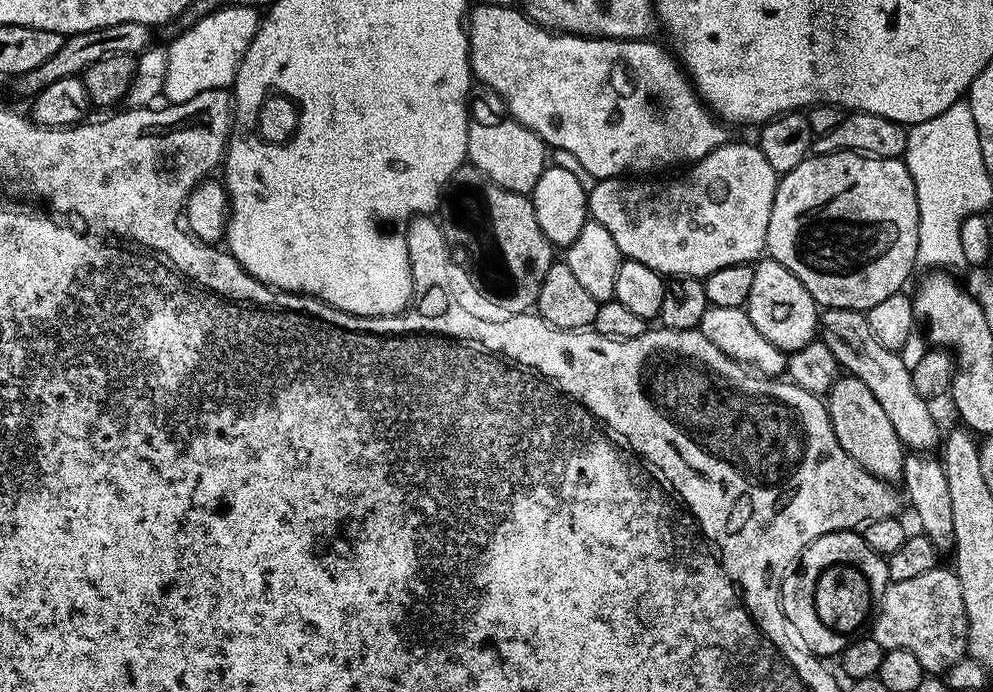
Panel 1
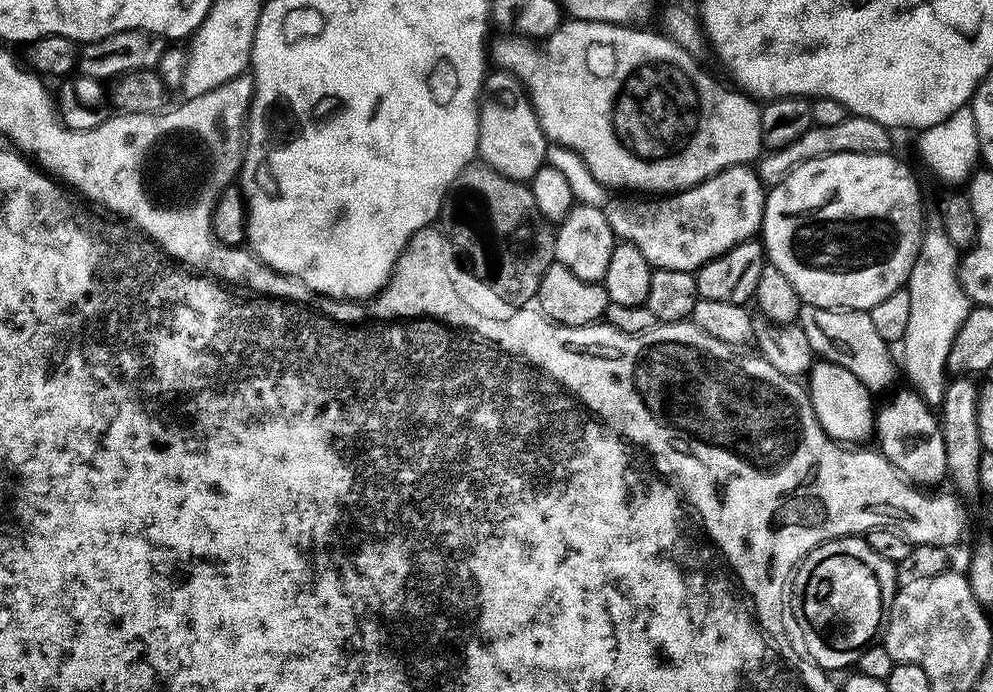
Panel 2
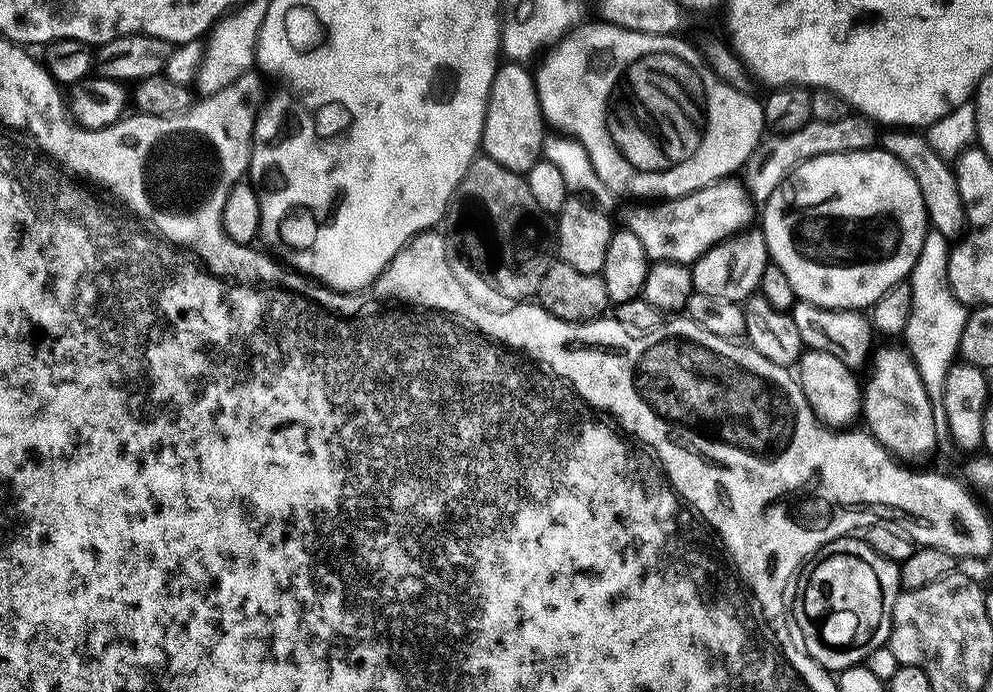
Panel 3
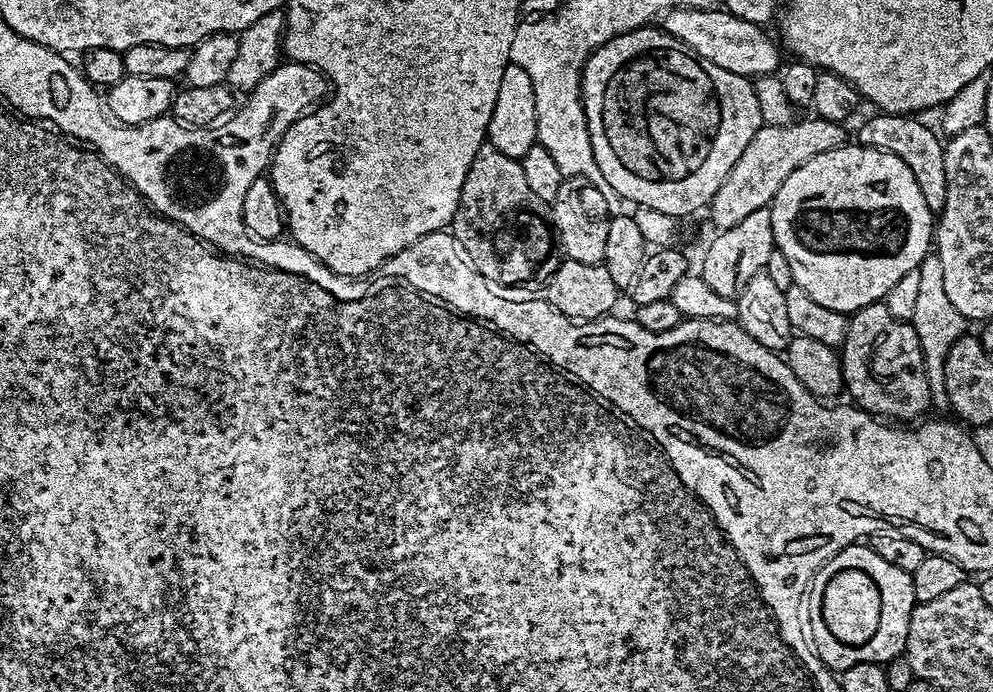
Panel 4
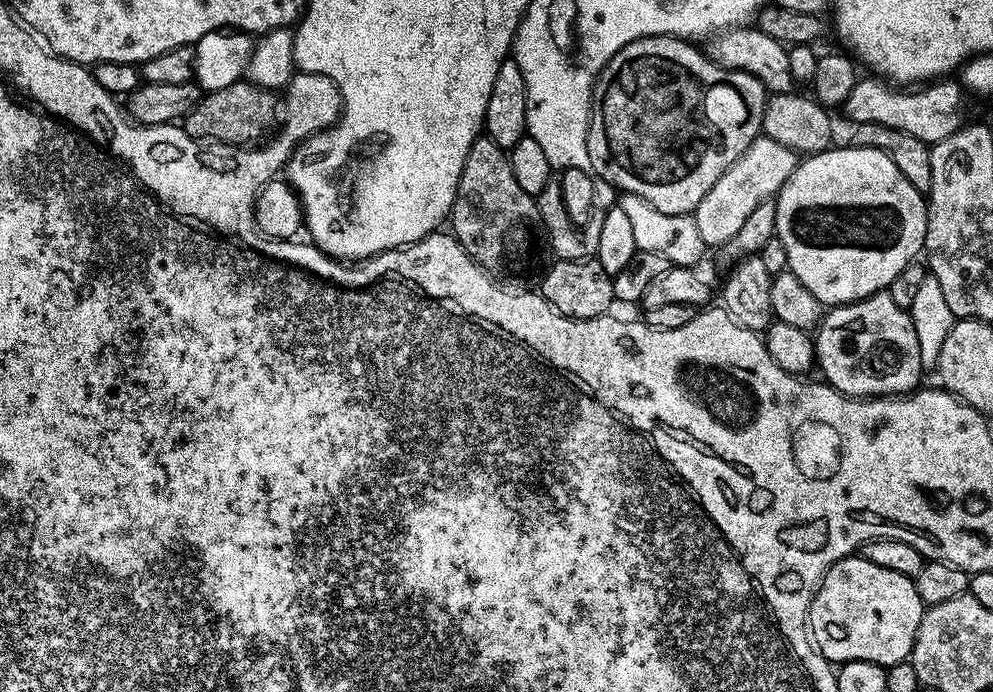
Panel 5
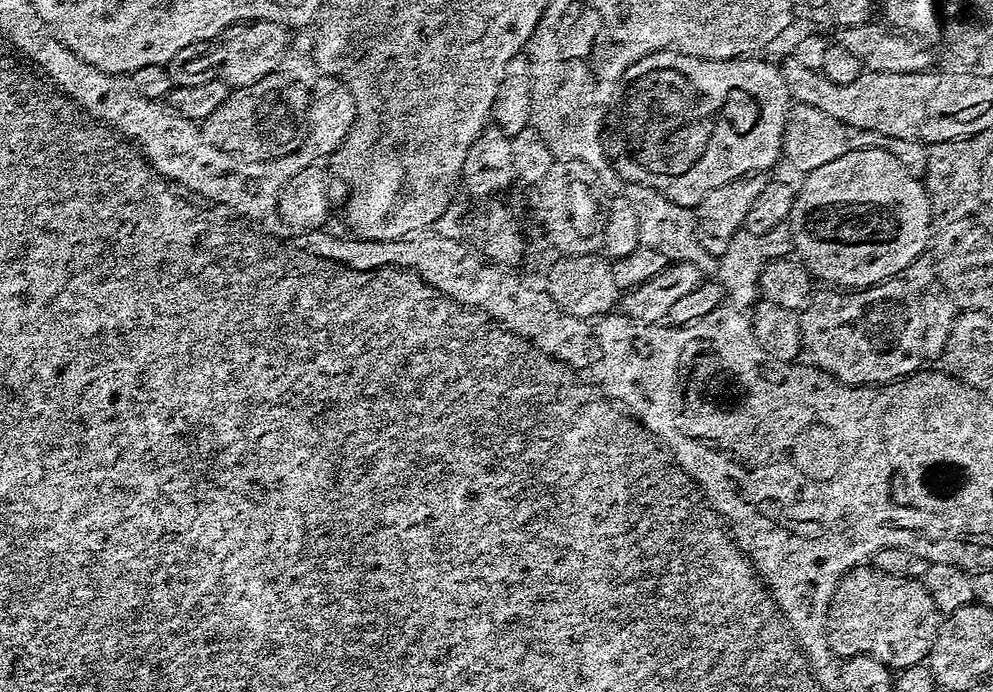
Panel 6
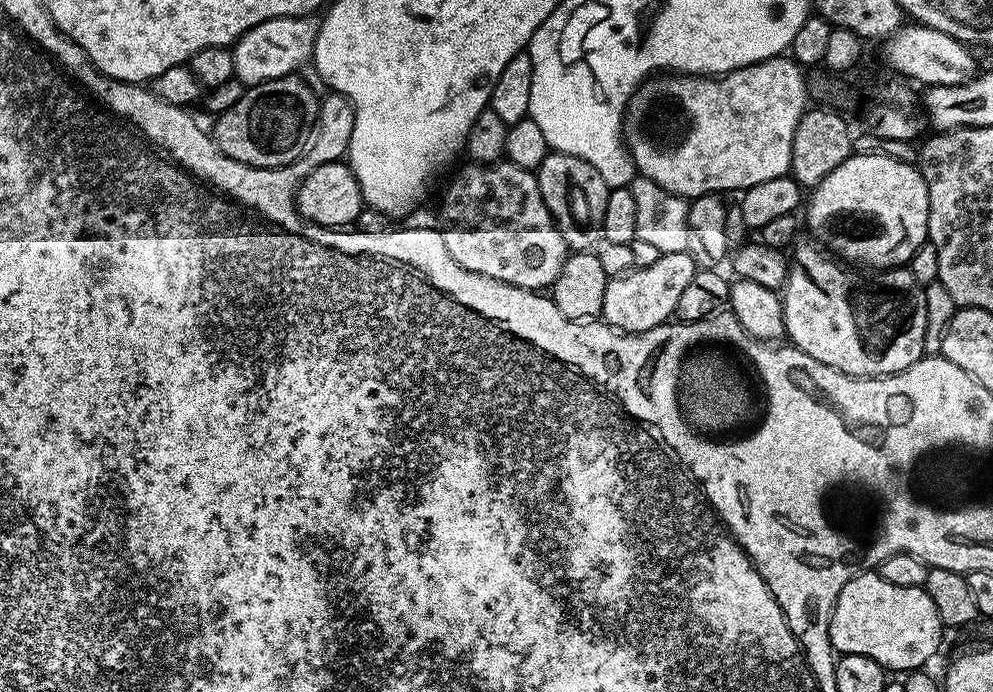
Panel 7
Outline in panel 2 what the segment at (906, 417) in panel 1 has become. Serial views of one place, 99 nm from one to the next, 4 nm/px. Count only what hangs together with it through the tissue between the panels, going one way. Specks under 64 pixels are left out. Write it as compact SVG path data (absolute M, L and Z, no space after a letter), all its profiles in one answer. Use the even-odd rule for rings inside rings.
M804 304L798 317L798 326L810 338L813 353L819 354L832 364L850 370L870 390L888 388L898 376L898 364L892 361L893 349L874 330L867 310L859 308L816 308Z

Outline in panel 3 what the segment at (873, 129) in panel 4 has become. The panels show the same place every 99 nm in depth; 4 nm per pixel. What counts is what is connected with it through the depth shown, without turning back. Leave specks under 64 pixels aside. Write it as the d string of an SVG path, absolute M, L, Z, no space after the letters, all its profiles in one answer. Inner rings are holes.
M888 130L879 137L879 147L885 152L894 154L906 170L918 182L918 190L922 190L922 202L928 211L928 223L939 235L949 238L956 237L964 228L964 203L958 194L956 174L953 165L945 157L938 155L932 149L927 135L916 130Z

